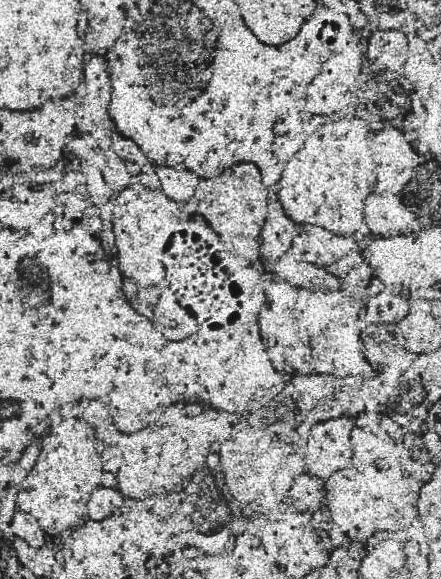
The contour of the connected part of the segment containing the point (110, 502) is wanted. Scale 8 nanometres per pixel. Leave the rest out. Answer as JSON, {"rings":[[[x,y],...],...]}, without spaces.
{"rings":[[[95,486],[87,502],[87,516],[91,520],[103,520],[111,516],[117,506],[121,506],[121,494],[117,494],[113,488]]]}

